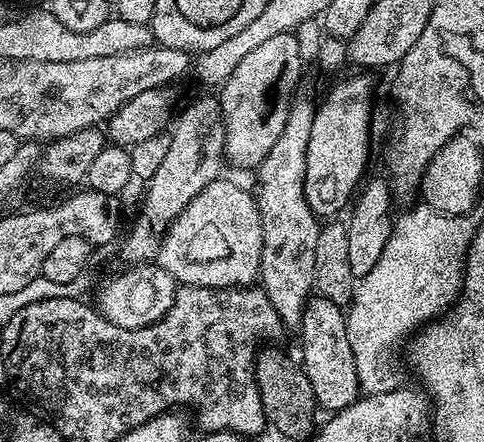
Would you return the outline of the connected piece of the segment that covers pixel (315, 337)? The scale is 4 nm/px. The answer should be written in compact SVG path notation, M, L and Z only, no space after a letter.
M322 296L307 299L303 310L301 331L303 330L302 369L313 384L316 403L327 412L338 412L356 402L361 391L358 384L357 365L354 364L353 349L346 336L347 315L344 307L333 304L333 300Z

